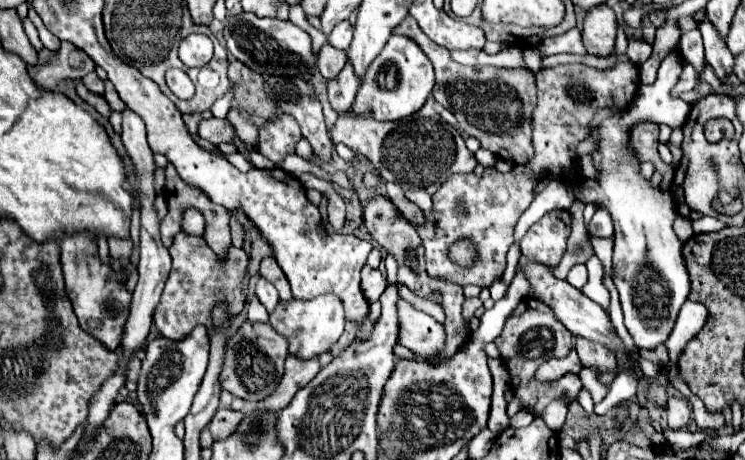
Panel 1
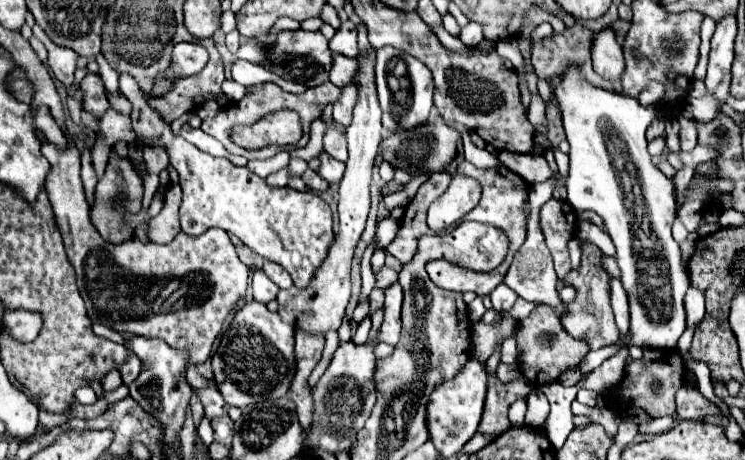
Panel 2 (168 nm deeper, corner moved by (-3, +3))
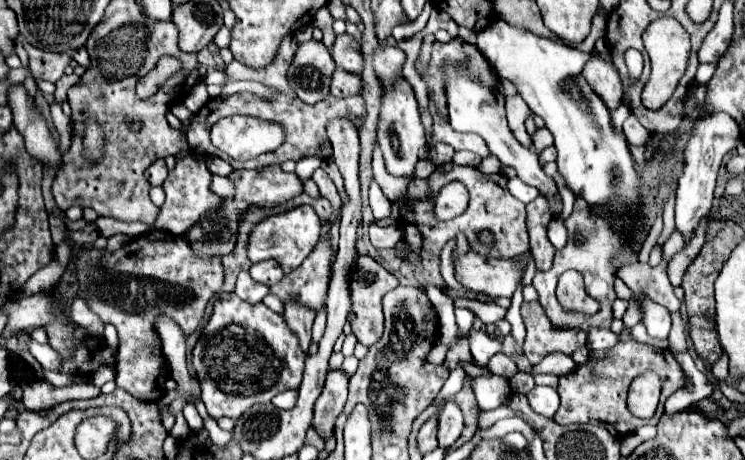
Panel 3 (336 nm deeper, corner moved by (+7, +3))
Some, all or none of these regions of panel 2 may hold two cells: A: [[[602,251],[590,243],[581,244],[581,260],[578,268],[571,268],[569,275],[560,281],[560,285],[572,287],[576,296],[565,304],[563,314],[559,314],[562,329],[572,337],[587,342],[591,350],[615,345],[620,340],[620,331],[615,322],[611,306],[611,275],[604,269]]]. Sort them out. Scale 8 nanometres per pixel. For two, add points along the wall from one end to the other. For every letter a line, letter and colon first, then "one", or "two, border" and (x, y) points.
A: one

